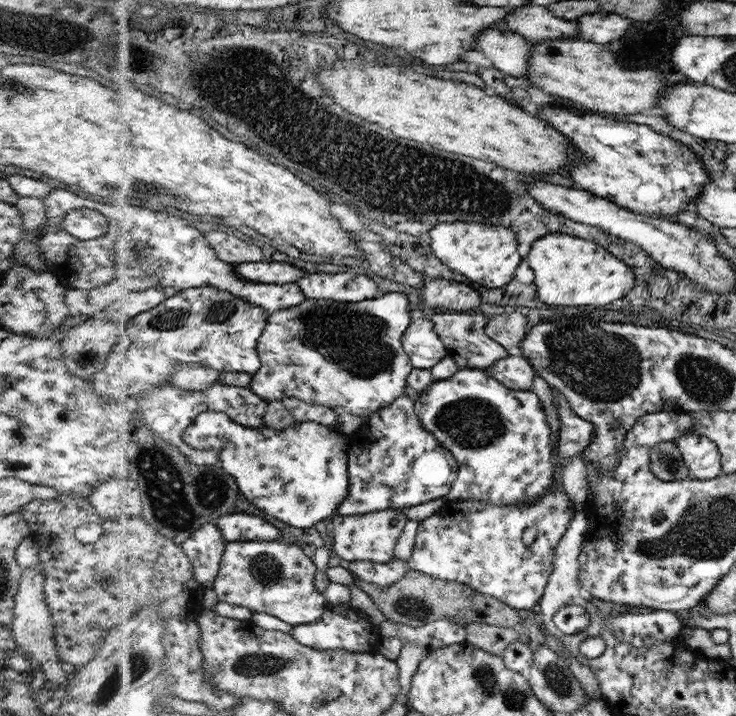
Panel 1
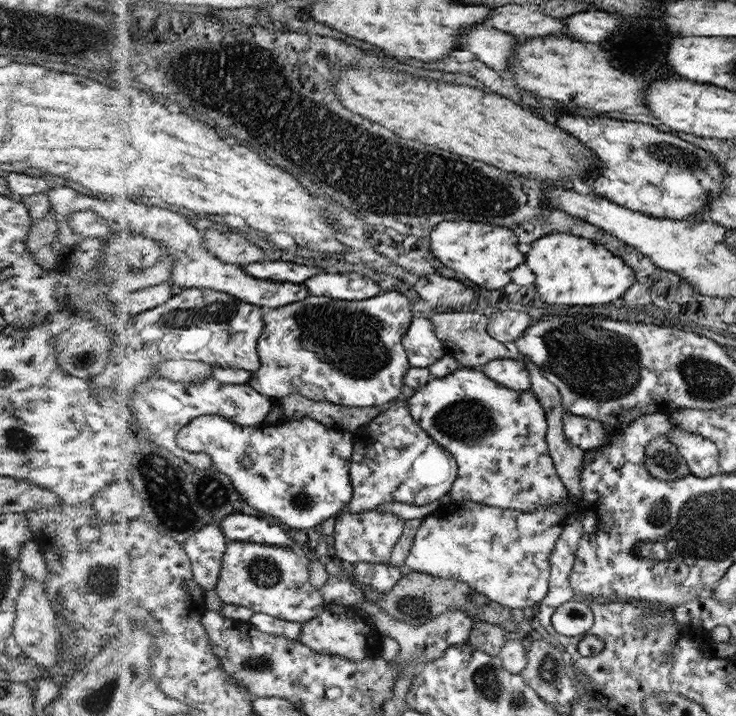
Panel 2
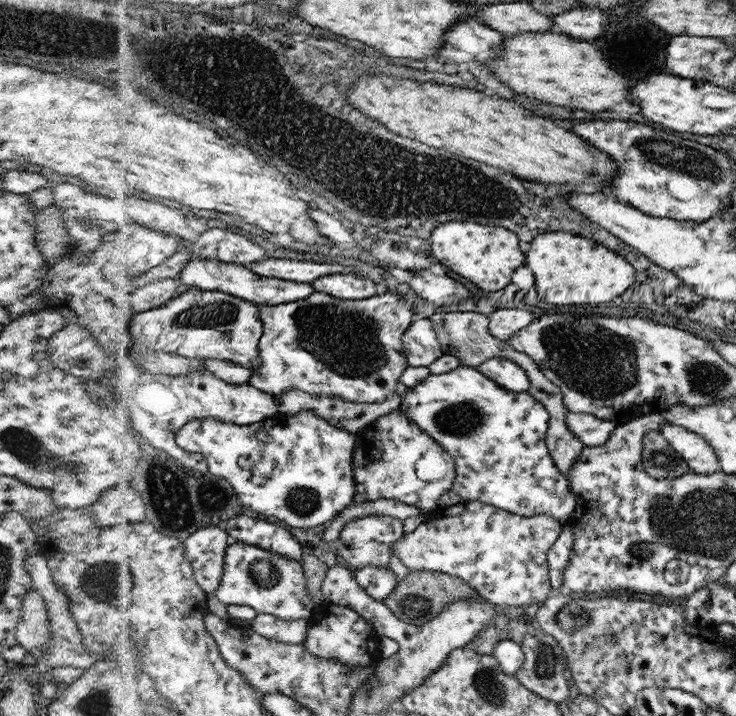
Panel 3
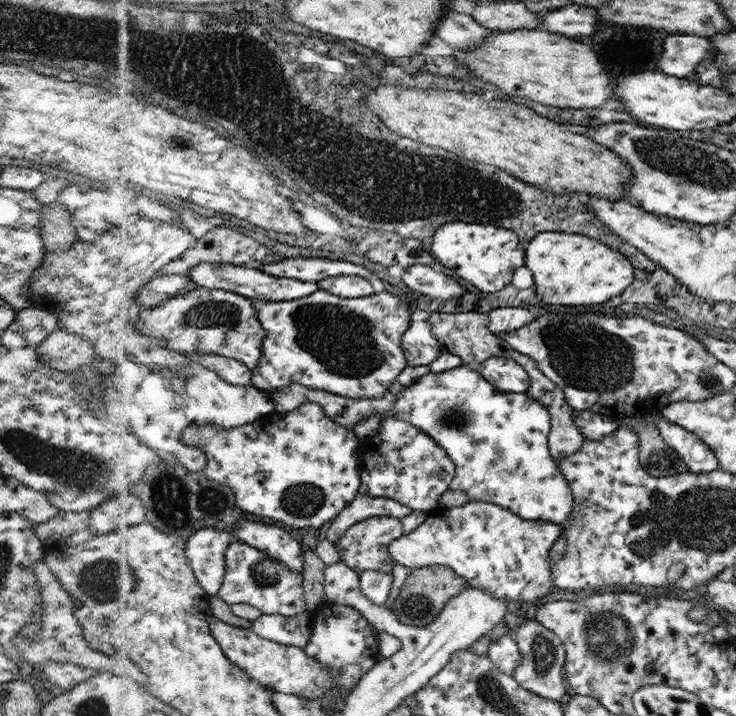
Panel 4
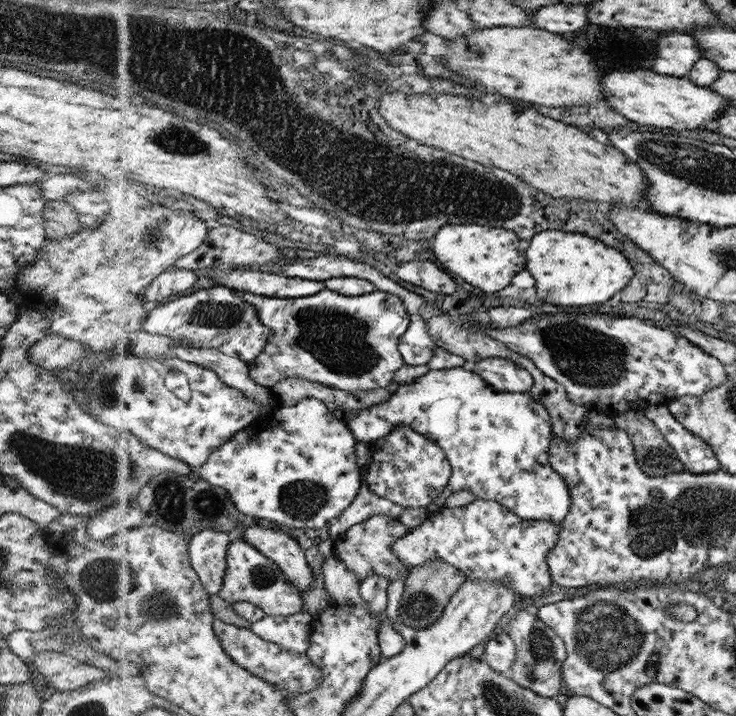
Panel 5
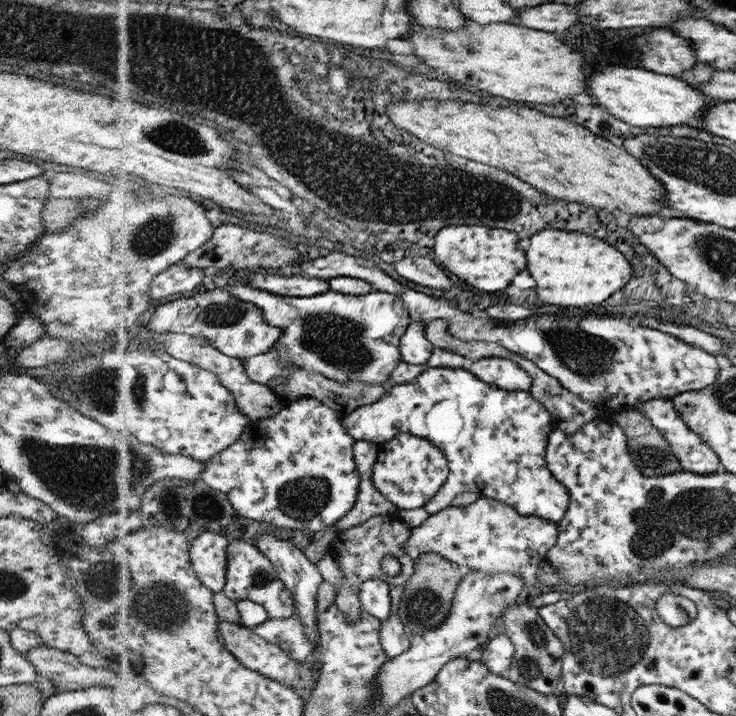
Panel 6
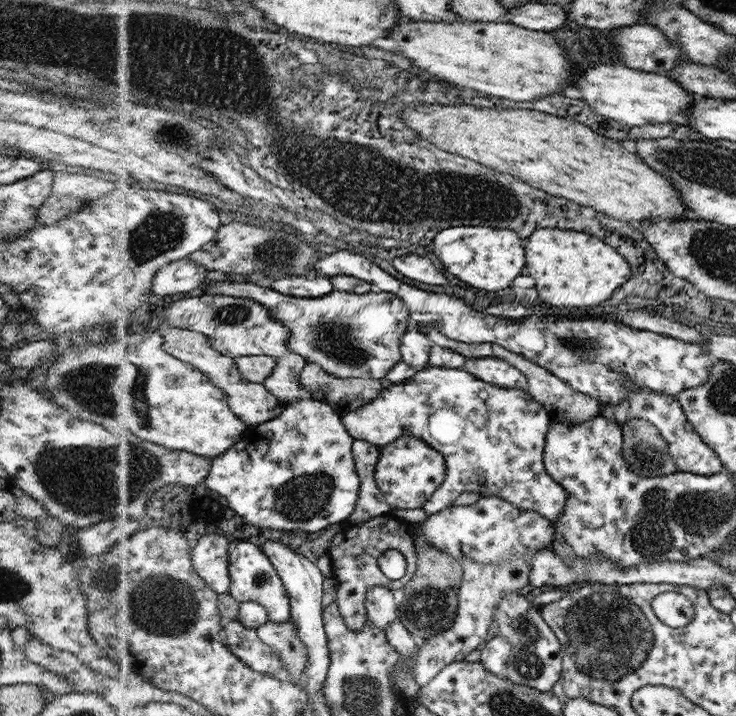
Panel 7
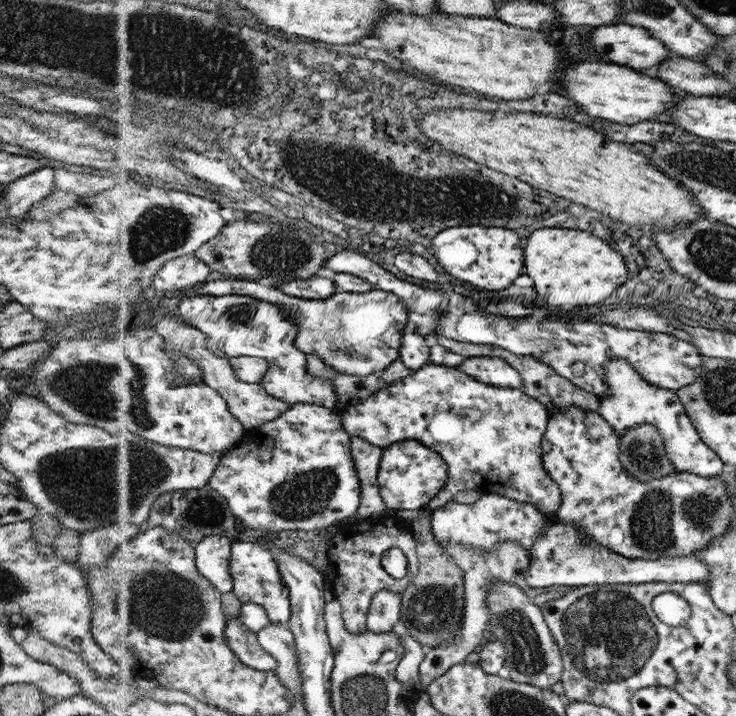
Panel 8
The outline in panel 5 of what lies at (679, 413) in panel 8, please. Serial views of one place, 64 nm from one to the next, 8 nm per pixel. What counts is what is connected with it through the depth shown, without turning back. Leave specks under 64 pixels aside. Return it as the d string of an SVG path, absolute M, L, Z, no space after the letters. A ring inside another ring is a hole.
M649 404L643 414L662 434L685 470L697 474L720 470L720 464L709 446L695 433L685 430L669 413L667 404Z

